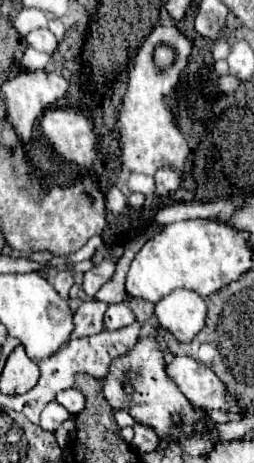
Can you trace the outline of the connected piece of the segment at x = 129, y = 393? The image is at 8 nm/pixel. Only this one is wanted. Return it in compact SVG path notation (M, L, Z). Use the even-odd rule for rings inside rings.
M154 335L140 337L134 347L116 357L104 377L104 397L114 411L122 409L134 417L136 423L152 427L158 435L158 441L182 441L196 435L206 437L214 429L212 419L200 407L194 407L178 389L178 385L166 373L164 353ZM174 415L180 415L180 425L172 421Z

